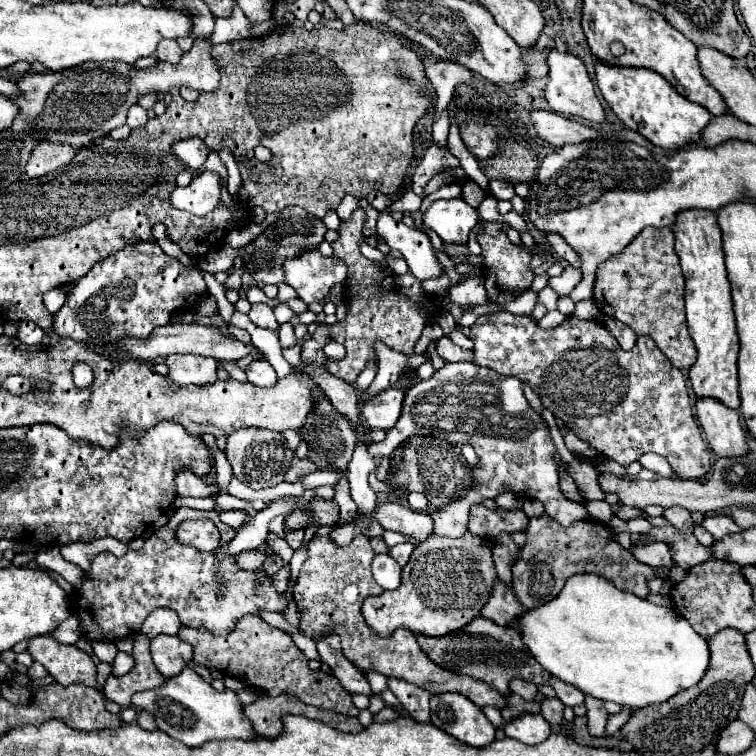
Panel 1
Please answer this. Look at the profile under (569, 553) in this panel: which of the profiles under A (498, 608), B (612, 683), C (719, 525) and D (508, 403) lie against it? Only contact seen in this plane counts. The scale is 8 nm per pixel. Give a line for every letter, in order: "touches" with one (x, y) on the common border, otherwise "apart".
A: touches (517, 598)
B: touches (593, 573)
C: apart
D: touches (560, 523)

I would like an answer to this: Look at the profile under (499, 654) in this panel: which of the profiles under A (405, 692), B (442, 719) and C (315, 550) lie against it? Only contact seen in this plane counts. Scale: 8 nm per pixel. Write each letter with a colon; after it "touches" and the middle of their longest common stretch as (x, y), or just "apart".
A: apart
B: apart
C: touches (455, 672)

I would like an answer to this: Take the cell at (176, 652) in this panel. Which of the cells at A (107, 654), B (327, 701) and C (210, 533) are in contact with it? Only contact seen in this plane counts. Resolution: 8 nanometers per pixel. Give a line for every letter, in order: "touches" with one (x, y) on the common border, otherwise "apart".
A: apart
B: touches (188, 644)
C: apart

